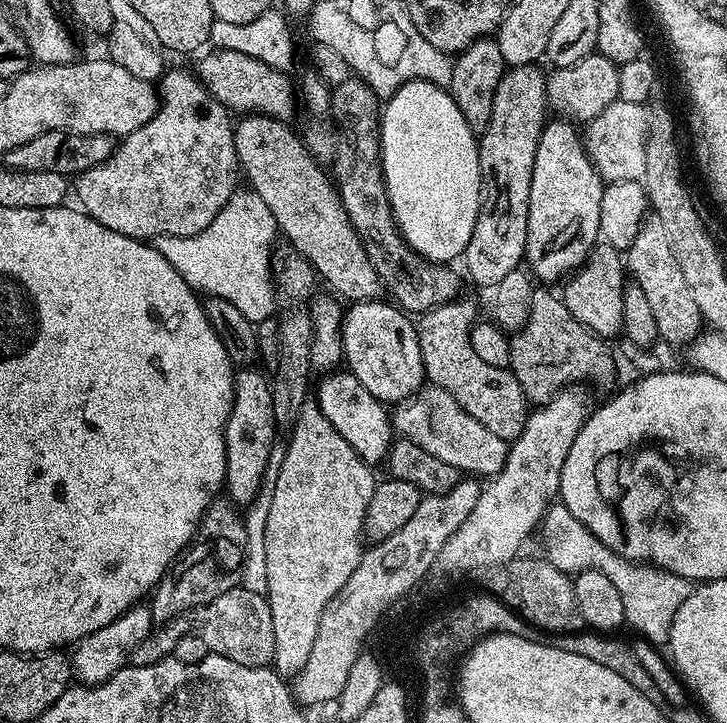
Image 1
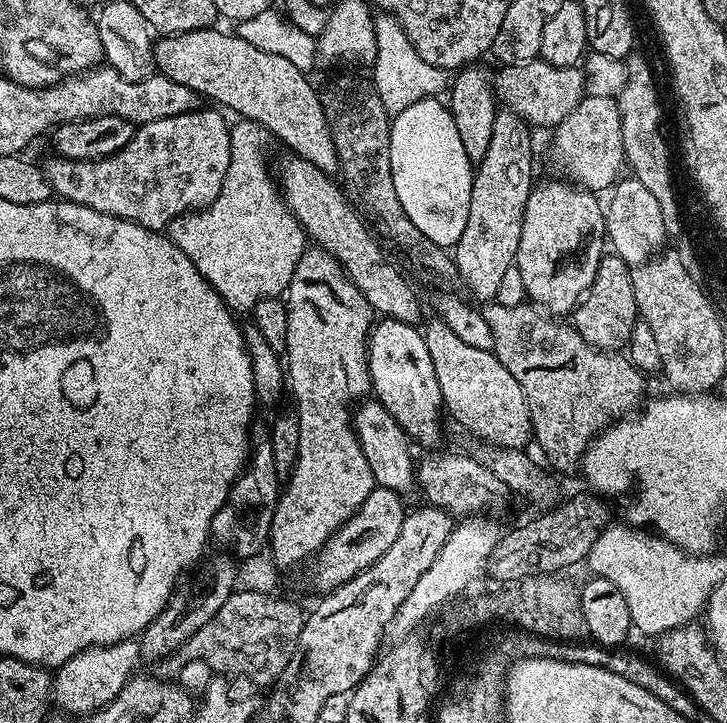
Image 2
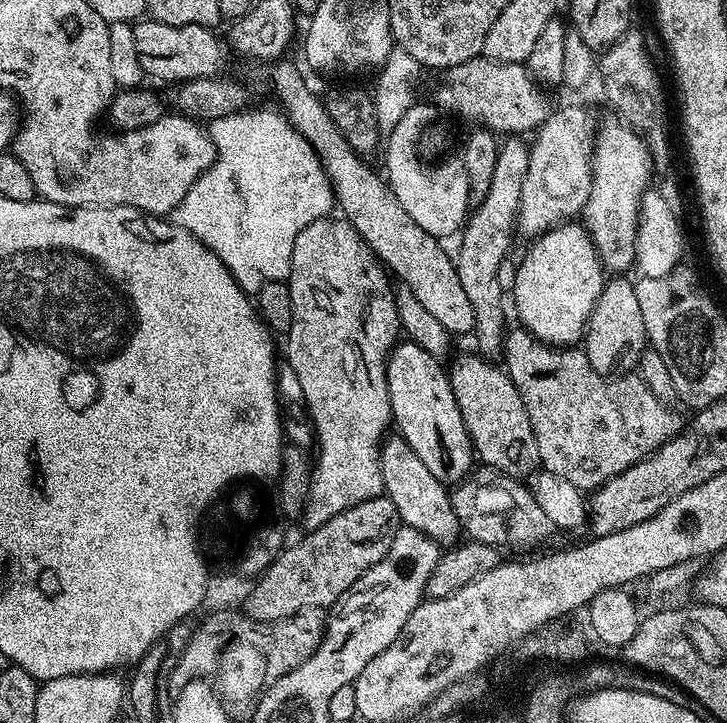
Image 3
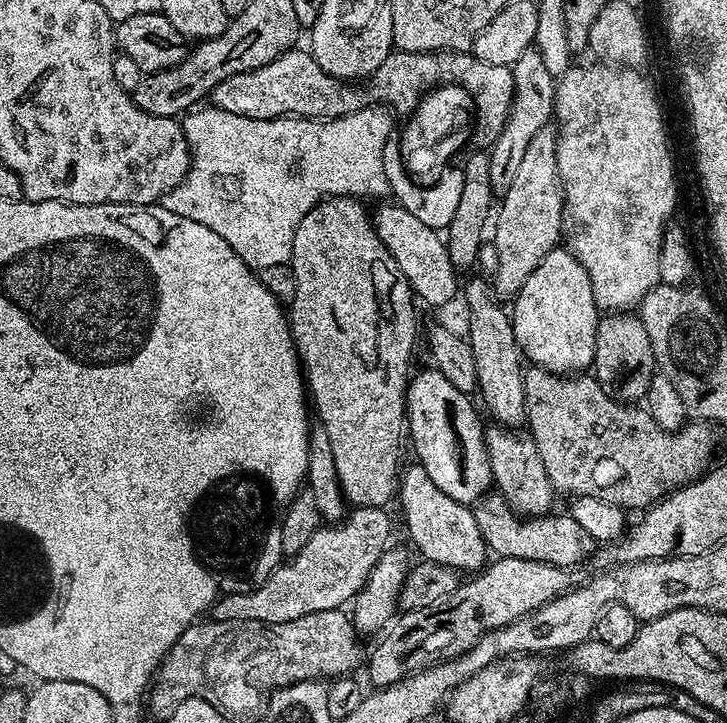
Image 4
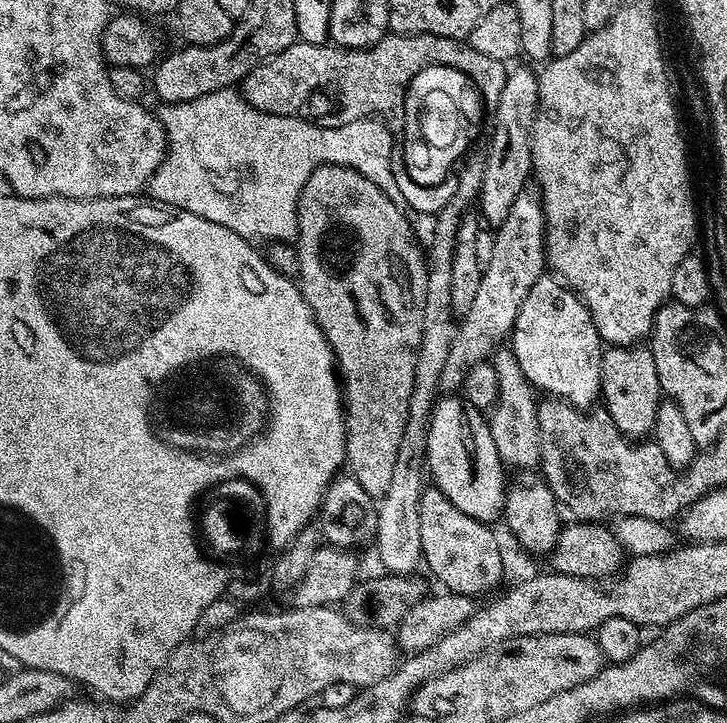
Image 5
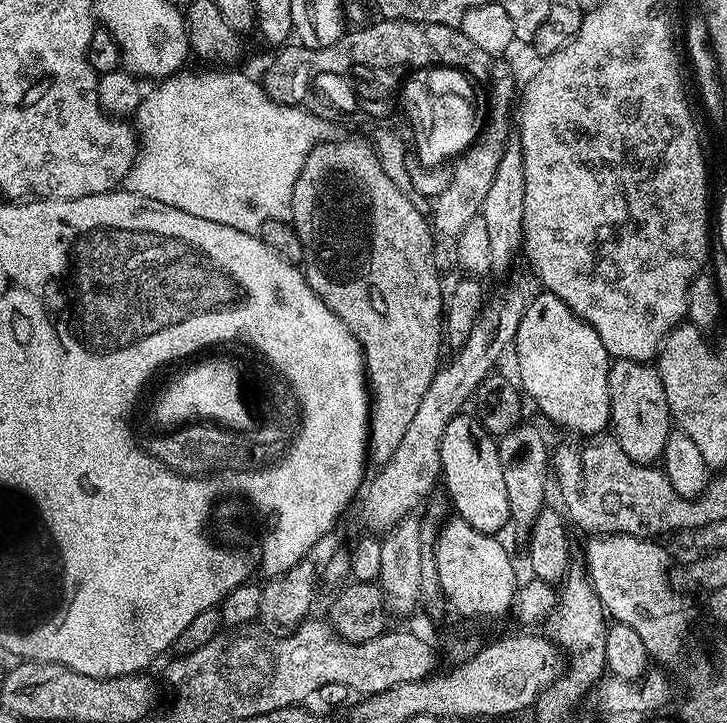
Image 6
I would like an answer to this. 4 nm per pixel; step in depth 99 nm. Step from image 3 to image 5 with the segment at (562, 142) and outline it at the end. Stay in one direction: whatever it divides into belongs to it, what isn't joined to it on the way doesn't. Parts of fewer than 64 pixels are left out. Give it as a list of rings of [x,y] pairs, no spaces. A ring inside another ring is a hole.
[[[525,190],[514,200],[509,217],[497,227],[493,240],[494,251],[490,262],[485,265],[477,296],[457,325],[450,354],[447,355],[446,364],[442,368],[439,387],[448,394],[459,391],[463,387],[468,370],[476,364],[485,363],[511,335],[526,294],[538,277],[544,274],[547,263],[544,208],[537,193]]]

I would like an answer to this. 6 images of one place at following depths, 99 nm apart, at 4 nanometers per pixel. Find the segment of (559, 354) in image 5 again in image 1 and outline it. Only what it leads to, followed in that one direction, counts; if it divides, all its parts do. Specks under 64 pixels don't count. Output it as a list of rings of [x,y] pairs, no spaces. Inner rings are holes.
[[[563,118],[549,119],[534,154],[524,260],[532,267],[531,275],[540,282],[563,281],[588,259],[600,240],[605,182],[587,154],[581,129],[576,128],[575,123]]]

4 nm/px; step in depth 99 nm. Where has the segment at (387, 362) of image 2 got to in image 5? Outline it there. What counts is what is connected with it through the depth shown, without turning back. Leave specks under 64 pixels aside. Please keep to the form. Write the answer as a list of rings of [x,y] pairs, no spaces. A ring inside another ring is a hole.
[[[448,394],[443,398],[445,400],[437,399],[431,405],[428,437],[422,440],[427,456],[427,475],[432,475],[431,483],[446,494],[462,514],[470,514],[470,518],[485,522],[499,521],[504,510],[506,469],[498,458],[485,413],[459,395]]]

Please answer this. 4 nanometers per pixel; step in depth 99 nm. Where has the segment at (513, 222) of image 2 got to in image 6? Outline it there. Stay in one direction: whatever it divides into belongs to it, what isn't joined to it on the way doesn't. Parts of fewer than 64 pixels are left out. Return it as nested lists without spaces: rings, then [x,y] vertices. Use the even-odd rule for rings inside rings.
[[[521,422],[505,436],[499,437],[502,479],[506,482],[506,498],[510,498],[510,524],[521,538],[527,537],[532,523],[546,507],[544,495],[550,492],[550,444],[532,424]]]

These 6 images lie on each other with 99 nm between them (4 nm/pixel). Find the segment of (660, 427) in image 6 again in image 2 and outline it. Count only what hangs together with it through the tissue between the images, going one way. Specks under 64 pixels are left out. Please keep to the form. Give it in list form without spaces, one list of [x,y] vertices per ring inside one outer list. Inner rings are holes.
[[[606,254],[600,259],[598,274],[594,274],[594,282],[584,293],[583,300],[572,309],[570,323],[597,350],[624,350],[630,342],[637,319],[632,268],[622,262],[620,256]]]

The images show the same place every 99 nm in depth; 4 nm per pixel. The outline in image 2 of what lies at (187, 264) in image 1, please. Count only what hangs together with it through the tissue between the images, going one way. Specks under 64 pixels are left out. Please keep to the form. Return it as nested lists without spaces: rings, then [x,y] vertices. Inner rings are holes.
[[[243,118],[237,119],[231,125],[230,131],[230,170],[226,170],[226,178],[222,182],[222,190],[218,190],[218,198],[214,198],[214,202],[209,204],[207,208],[202,208],[194,212],[187,213],[178,218],[174,218],[169,222],[166,235],[174,242],[174,246],[178,246],[178,250],[182,250],[182,254],[186,254],[186,258],[190,258],[190,262],[194,262],[194,266],[198,270],[198,274],[202,274],[202,278],[206,278],[206,282],[210,282],[210,286],[218,295],[224,299],[225,304],[237,313],[247,313],[258,302],[262,302],[262,298],[280,298],[287,293],[294,270],[298,266],[298,262],[302,258],[302,254],[306,250],[306,237],[304,228],[296,221],[296,217],[288,210],[283,195],[278,187],[277,181],[268,173],[268,164],[264,161],[264,140],[266,141],[266,133],[259,124],[255,124],[252,120]]]

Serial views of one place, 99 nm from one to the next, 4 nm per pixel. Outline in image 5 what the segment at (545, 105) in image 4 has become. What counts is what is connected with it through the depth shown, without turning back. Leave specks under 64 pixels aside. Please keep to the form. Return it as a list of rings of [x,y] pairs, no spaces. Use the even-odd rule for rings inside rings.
[[[513,67],[506,78],[506,86],[502,86],[502,98],[498,98],[494,105],[496,121],[492,124],[492,141],[488,144],[488,156],[483,159],[484,173],[478,197],[478,212],[492,226],[505,222],[514,200],[529,185],[532,176],[532,123],[536,121],[536,109],[539,106],[539,75],[528,68]]]

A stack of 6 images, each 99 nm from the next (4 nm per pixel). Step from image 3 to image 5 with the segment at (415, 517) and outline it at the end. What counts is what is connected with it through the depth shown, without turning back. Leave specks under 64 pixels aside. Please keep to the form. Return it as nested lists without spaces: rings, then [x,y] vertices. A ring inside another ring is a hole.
[[[435,486],[425,487],[420,493],[418,515],[423,563],[426,566],[428,563],[429,570],[444,583],[447,591],[480,598],[483,592],[499,586],[504,576],[504,552],[499,538],[485,521],[462,514]]]

